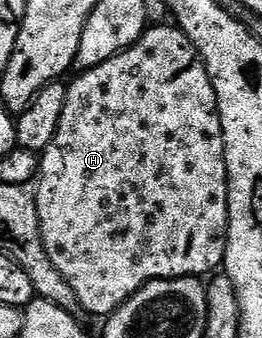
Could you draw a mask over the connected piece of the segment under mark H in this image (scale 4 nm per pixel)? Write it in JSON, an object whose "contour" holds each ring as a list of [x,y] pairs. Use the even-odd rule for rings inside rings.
{"contour":[[[157,25],[146,28],[145,34],[135,42],[135,44],[125,49],[122,53],[115,54],[111,59],[107,59],[99,67],[86,69],[72,82],[67,85],[67,103],[63,103],[63,119],[59,119],[59,131],[55,131],[55,139],[45,148],[44,153],[39,157],[39,176],[37,179],[37,210],[39,211],[39,227],[41,228],[41,238],[43,247],[47,247],[47,255],[51,263],[59,270],[59,275],[71,283],[71,291],[75,291],[75,299],[79,299],[82,310],[87,314],[94,313],[100,319],[108,318],[109,314],[115,312],[128,297],[135,295],[144,287],[148,281],[159,281],[167,277],[195,277],[204,278],[204,273],[212,274],[222,268],[225,259],[225,241],[229,237],[229,172],[225,162],[225,144],[223,143],[223,127],[221,126],[221,116],[217,110],[217,100],[215,99],[215,87],[213,80],[207,75],[207,67],[201,62],[201,56],[197,53],[197,48],[187,39],[187,35],[182,29],[169,25]]]}

